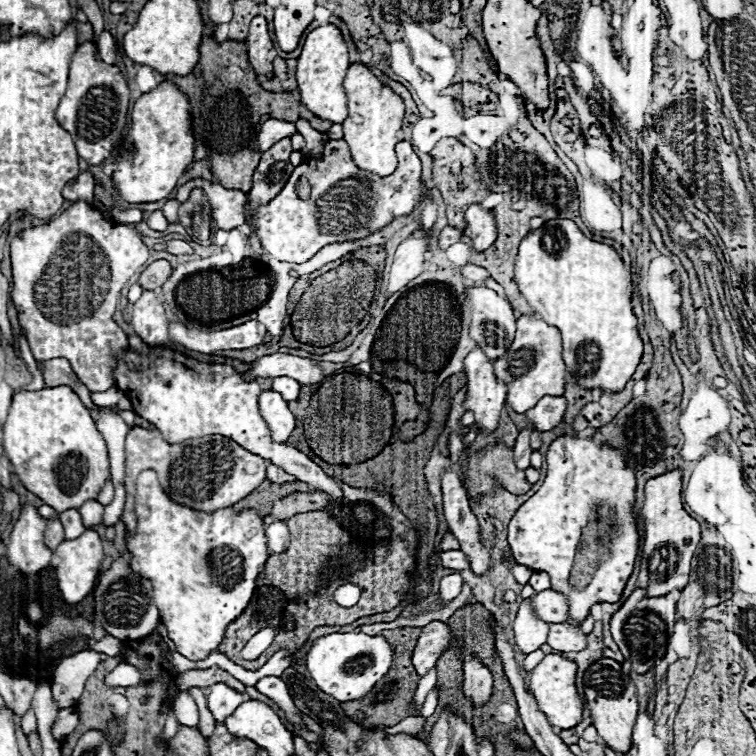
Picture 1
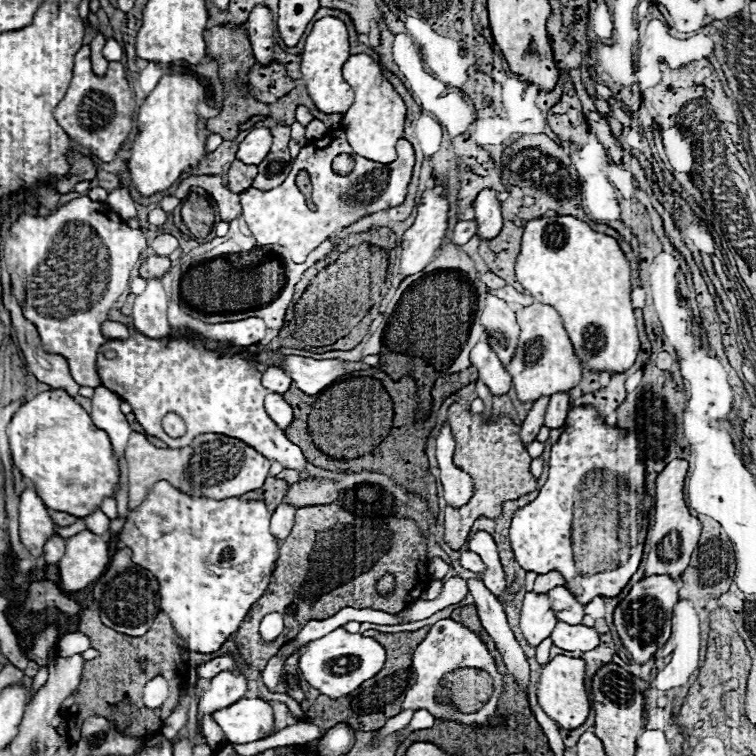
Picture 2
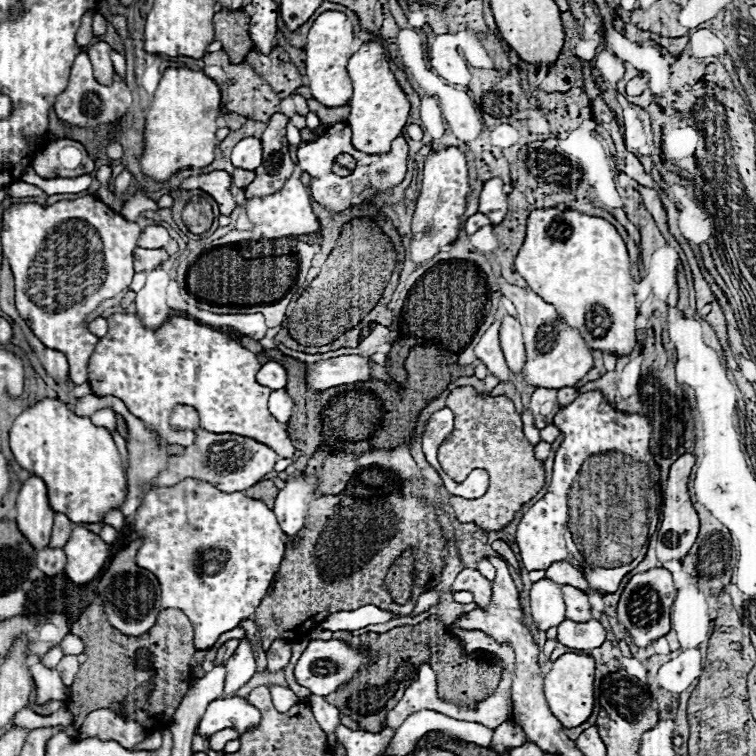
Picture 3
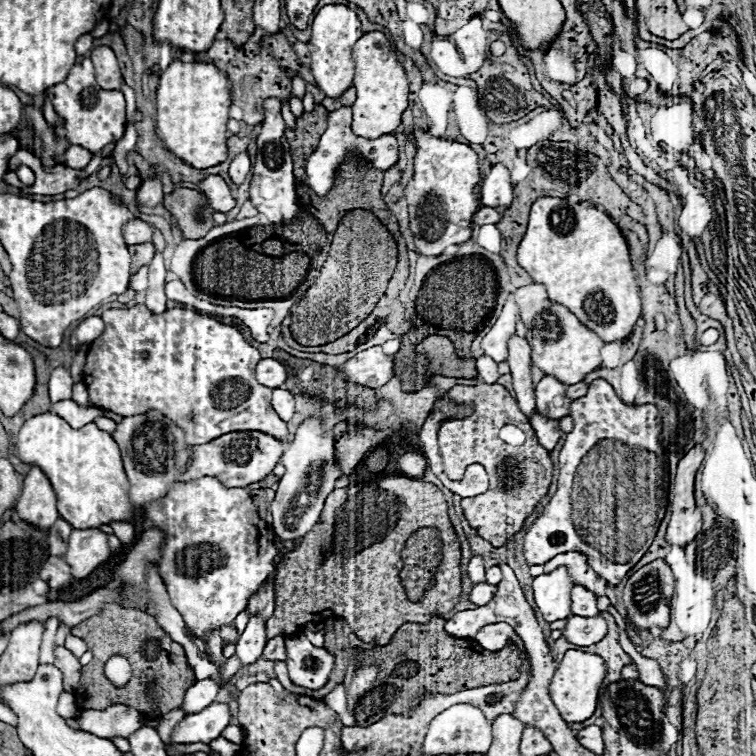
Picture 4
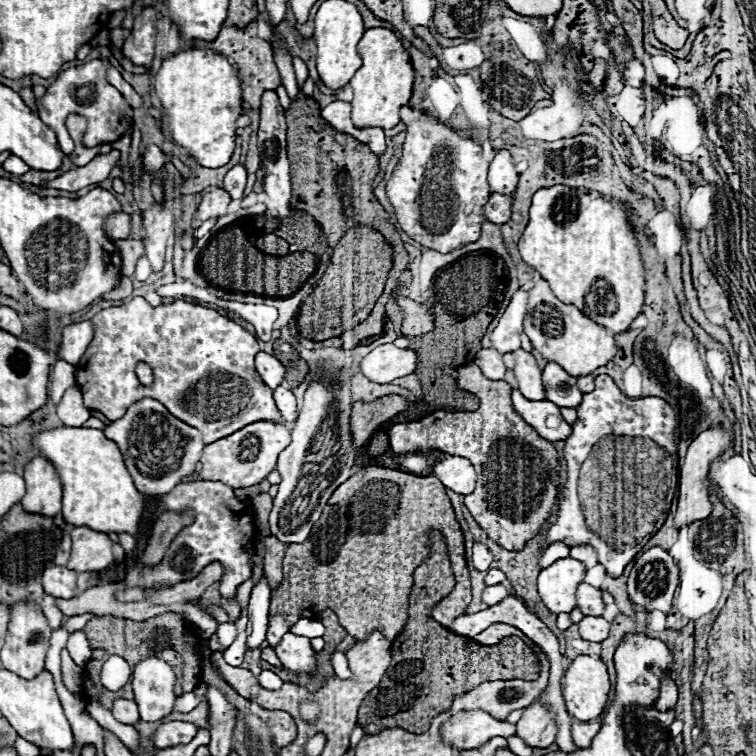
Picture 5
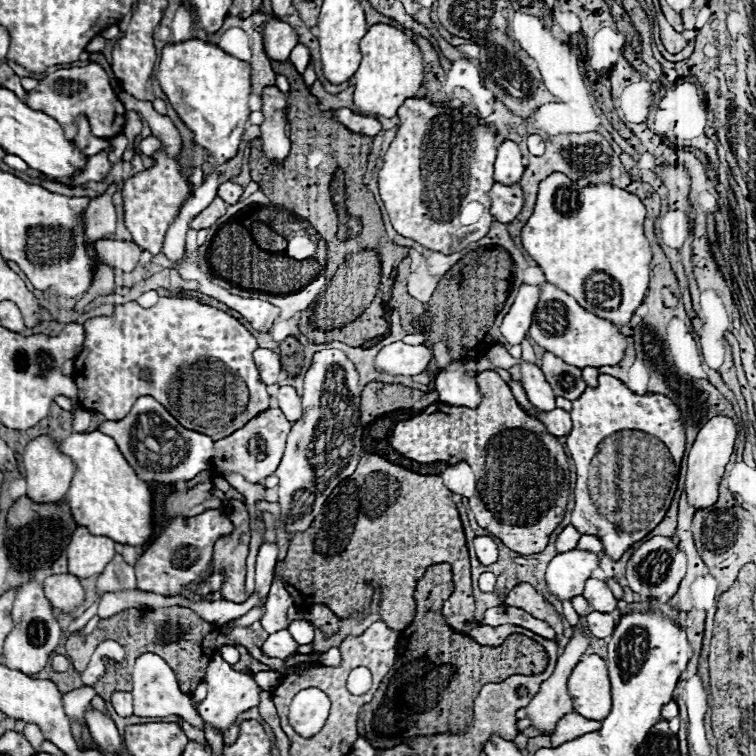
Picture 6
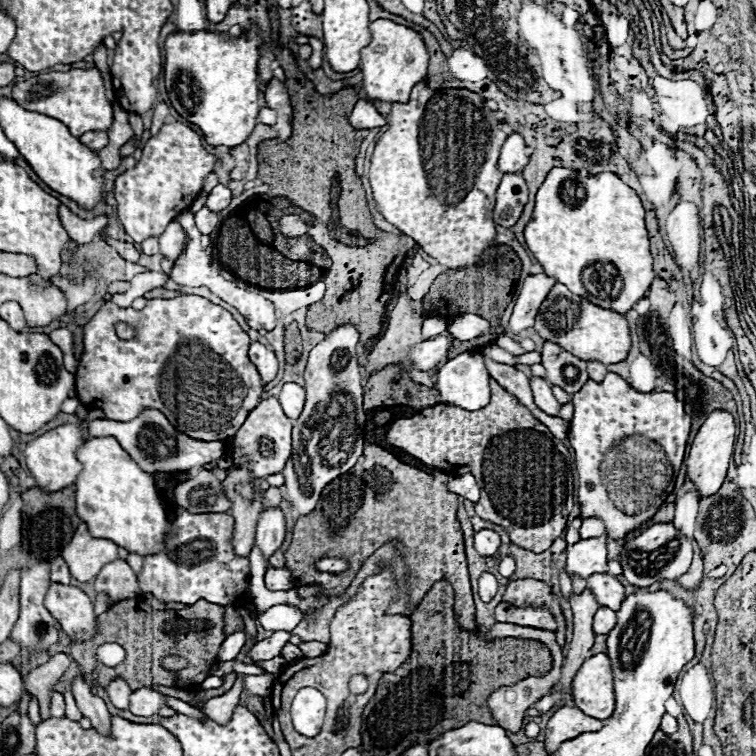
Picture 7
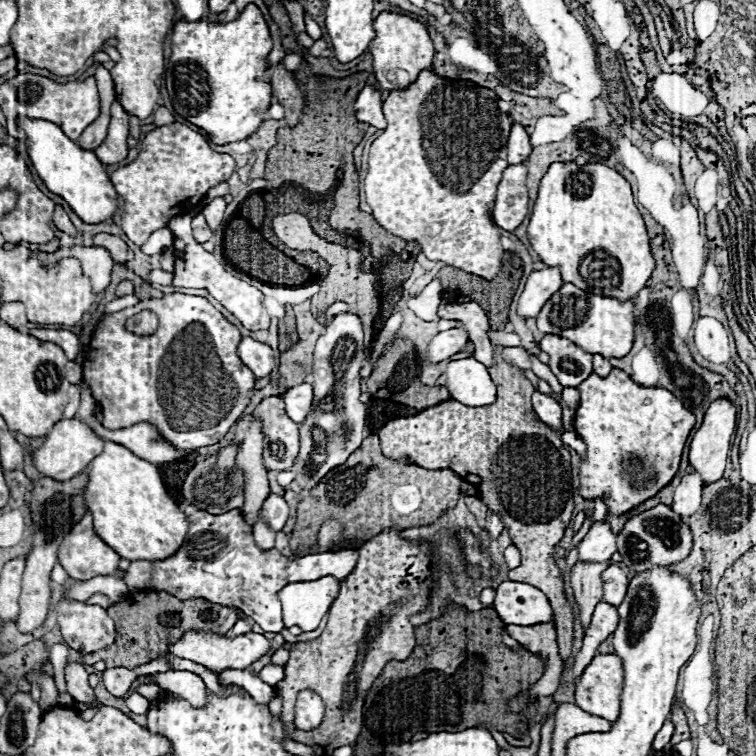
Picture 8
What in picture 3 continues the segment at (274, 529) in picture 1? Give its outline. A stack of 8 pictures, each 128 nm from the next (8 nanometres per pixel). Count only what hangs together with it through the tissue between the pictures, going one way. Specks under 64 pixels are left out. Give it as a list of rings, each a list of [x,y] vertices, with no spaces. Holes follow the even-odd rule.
[[[306,472],[286,480],[286,486],[278,492],[278,498],[274,502],[274,514],[284,534],[294,536],[304,528],[310,500],[314,498],[318,484],[318,478],[308,476]]]

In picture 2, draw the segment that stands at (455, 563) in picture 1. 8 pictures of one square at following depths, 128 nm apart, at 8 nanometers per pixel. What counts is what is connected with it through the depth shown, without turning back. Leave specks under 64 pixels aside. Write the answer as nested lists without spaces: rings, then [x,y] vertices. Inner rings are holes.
[[[464,552],[464,554],[460,556],[460,564],[462,564],[466,570],[472,570],[472,572],[476,572],[476,574],[484,574],[484,570],[486,570],[484,562],[482,562],[480,556],[474,554],[474,552]]]

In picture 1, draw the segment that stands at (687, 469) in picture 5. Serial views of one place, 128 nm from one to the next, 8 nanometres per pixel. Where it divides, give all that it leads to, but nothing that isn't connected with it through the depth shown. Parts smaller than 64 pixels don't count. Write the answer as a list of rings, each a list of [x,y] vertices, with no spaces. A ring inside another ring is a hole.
[[[674,468],[668,470],[656,478],[650,478],[646,482],[646,500],[640,508],[640,522],[642,522],[642,560],[640,560],[640,574],[638,574],[638,588],[646,588],[646,596],[664,596],[666,592],[678,588],[682,590],[688,582],[688,574],[690,574],[690,560],[694,556],[694,550],[700,542],[700,524],[684,510],[682,500],[680,500],[680,492],[682,492],[682,470]]]

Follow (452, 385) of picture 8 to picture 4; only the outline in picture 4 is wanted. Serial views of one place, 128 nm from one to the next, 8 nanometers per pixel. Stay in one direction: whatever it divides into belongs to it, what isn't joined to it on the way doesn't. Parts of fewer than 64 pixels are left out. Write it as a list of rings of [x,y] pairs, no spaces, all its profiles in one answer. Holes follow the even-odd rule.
[[[534,410],[530,414],[530,424],[532,428],[536,430],[536,436],[538,436],[538,442],[546,448],[546,450],[552,450],[556,446],[556,442],[564,436],[564,432],[560,430],[558,426],[558,420],[550,420],[546,418],[544,414],[540,414],[538,410]]]

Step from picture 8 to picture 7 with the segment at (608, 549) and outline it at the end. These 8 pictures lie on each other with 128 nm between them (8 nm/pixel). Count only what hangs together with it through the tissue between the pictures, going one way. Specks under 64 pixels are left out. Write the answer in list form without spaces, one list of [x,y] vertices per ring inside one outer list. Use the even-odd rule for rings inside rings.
[[[588,538],[572,544],[566,560],[566,572],[576,572],[582,578],[592,576],[594,572],[606,572],[606,538]]]

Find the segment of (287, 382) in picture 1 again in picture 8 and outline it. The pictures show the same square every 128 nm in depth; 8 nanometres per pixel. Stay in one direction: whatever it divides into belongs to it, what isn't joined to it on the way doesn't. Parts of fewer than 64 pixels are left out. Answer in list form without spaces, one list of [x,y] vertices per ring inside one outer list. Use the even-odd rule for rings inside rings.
[[[242,338],[238,344],[238,356],[240,360],[252,370],[256,378],[268,376],[274,368],[274,352],[268,344],[262,344],[254,338]]]

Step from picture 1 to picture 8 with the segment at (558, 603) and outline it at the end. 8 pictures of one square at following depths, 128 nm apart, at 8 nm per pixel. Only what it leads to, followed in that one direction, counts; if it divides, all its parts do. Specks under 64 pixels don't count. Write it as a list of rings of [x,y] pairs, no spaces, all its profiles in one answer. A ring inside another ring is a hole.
[[[610,564],[602,572],[602,580],[604,580],[604,600],[608,604],[618,606],[624,600],[626,588],[628,588],[628,578],[626,578],[624,570],[618,568],[616,564]]]

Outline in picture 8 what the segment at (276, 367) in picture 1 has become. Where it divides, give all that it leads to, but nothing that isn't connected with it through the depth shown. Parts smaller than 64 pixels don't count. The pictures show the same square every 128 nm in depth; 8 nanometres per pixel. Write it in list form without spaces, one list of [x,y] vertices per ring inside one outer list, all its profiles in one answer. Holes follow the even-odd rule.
[[[452,328],[452,330],[440,332],[428,348],[430,360],[442,362],[442,360],[458,354],[466,344],[468,344],[468,332],[464,328]]]

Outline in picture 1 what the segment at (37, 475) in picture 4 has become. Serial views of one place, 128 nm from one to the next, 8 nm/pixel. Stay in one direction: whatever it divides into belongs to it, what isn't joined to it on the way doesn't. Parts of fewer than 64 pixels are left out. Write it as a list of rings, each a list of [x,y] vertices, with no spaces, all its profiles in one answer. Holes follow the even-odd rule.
[[[30,504],[22,506],[20,518],[14,524],[8,542],[8,562],[18,566],[24,574],[36,574],[50,566],[52,552],[44,544],[46,520]]]

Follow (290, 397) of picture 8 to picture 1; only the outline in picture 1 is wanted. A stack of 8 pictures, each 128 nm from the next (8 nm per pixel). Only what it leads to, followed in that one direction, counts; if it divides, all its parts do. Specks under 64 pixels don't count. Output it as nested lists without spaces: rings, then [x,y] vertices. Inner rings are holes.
[[[264,390],[260,394],[260,412],[270,426],[274,440],[286,442],[294,430],[294,416],[282,396],[278,396],[274,390]]]

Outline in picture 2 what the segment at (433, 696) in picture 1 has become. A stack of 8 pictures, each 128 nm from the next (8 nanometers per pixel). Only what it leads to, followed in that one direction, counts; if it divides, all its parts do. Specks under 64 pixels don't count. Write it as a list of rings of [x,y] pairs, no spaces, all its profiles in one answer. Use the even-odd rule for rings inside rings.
[[[426,710],[414,712],[414,716],[412,716],[412,720],[406,724],[404,734],[400,736],[400,742],[398,742],[398,744],[402,744],[402,740],[404,740],[408,734],[412,734],[412,732],[416,732],[416,730],[422,730],[422,728],[432,728],[432,726],[434,726],[434,716],[432,716],[430,712],[426,712]]]

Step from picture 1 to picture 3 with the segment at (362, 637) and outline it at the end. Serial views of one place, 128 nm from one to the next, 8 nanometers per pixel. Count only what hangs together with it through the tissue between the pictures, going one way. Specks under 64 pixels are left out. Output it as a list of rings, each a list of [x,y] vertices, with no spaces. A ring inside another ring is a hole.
[[[312,640],[308,648],[302,652],[294,666],[294,676],[298,684],[308,688],[312,694],[318,696],[328,696],[334,692],[338,686],[348,682],[358,668],[366,668],[370,662],[370,652],[368,650],[358,650],[348,646],[342,640]]]

